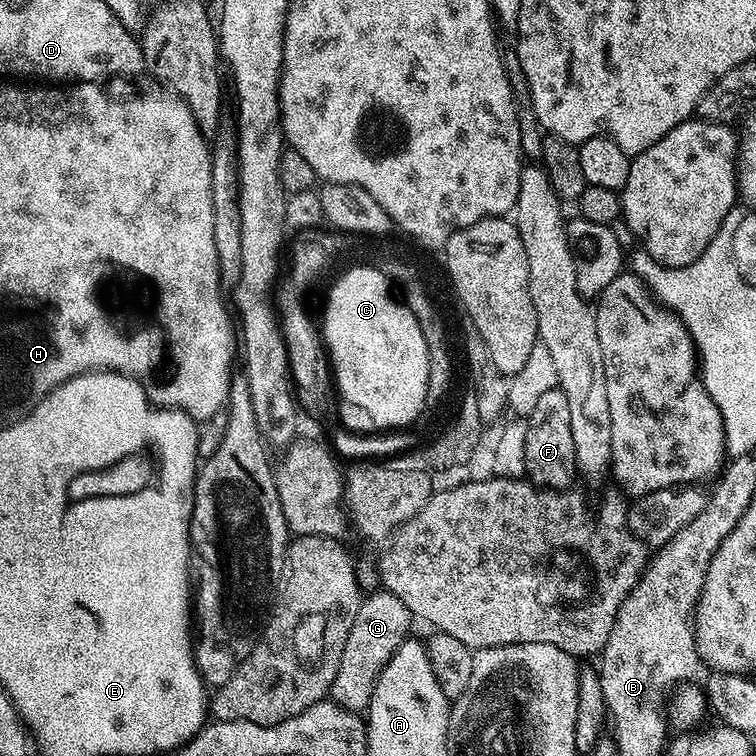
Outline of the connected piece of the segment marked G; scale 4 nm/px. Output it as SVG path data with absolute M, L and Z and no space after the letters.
M383 590L376 591L368 594L373 596L365 595L361 599L358 614L354 614L354 626L350 626L350 634L346 634L346 646L342 646L338 674L334 674L330 693L332 703L341 704L346 710L357 714L367 709L378 674L386 666L397 646L409 635L410 617L406 606L402 606L402 602L394 598L394 594Z

